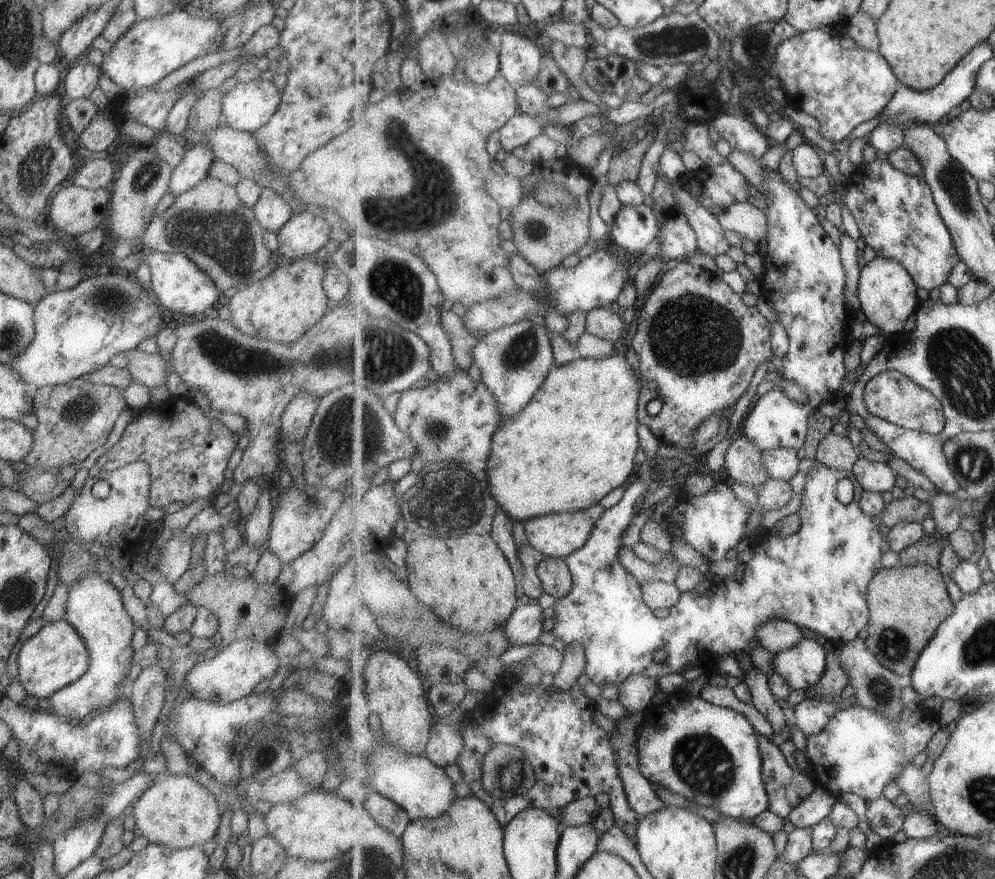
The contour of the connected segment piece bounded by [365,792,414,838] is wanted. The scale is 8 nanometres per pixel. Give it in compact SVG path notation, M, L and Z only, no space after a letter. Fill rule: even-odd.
M372 792L370 794L365 808L374 815L374 818L384 828L401 838L414 821L411 814L401 804L394 802L390 797L385 797L378 793Z

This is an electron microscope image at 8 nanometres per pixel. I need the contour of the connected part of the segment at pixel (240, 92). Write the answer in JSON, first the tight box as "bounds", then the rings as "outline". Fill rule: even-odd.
{"bounds":[223,81,281,133],"outline":[[[272,81],[239,82],[233,90],[224,92],[223,114],[230,127],[253,133],[270,122],[281,95]]]}

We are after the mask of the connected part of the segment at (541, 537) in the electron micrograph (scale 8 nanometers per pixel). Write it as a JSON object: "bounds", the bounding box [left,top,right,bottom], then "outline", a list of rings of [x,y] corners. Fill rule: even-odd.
{"bounds":[527,503,607,559],"outline":[[[598,503],[586,510],[576,512],[552,513],[544,516],[537,516],[527,521],[528,540],[543,552],[546,557],[567,559],[570,555],[584,548],[601,522],[607,508]]]}

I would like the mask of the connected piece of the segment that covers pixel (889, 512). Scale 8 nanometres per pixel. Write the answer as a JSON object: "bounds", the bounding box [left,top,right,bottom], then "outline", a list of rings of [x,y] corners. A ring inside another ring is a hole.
{"bounds":[879,497,933,529],"outline":[[[904,497],[891,502],[879,521],[893,529],[903,522],[922,523],[928,517],[933,518],[931,500],[922,502],[916,497]]]}

